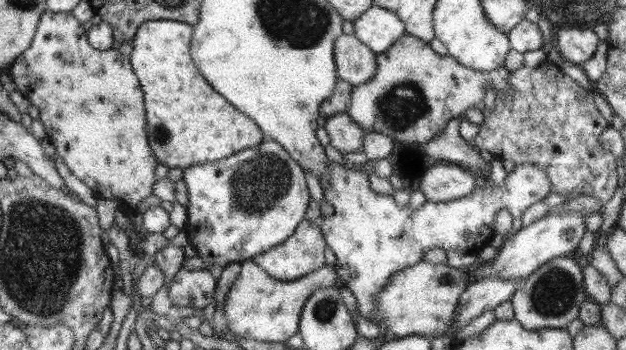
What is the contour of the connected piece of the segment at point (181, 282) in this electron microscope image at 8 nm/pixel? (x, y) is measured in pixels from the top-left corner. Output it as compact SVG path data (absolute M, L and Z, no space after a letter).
M181 268L167 286L173 306L205 308L214 300L216 281L208 270Z

